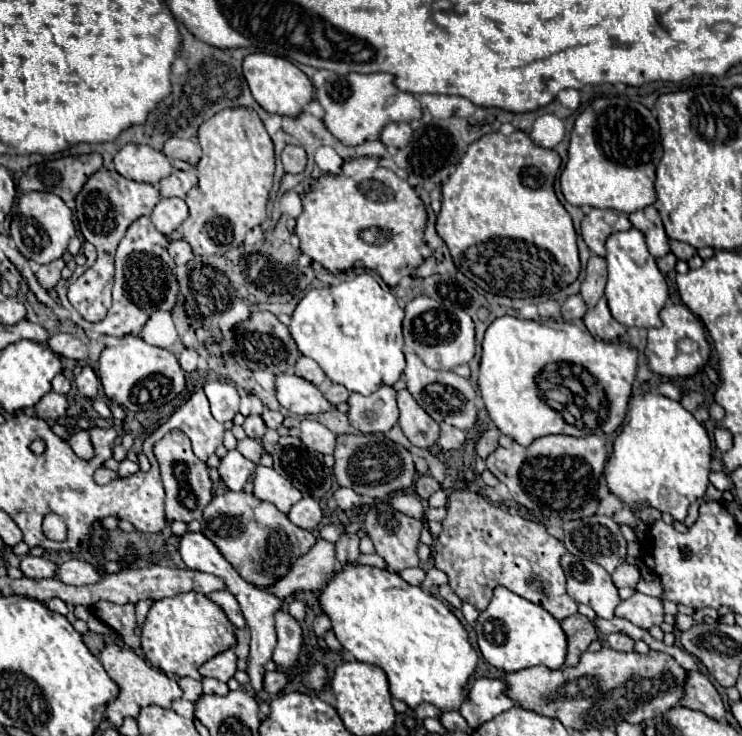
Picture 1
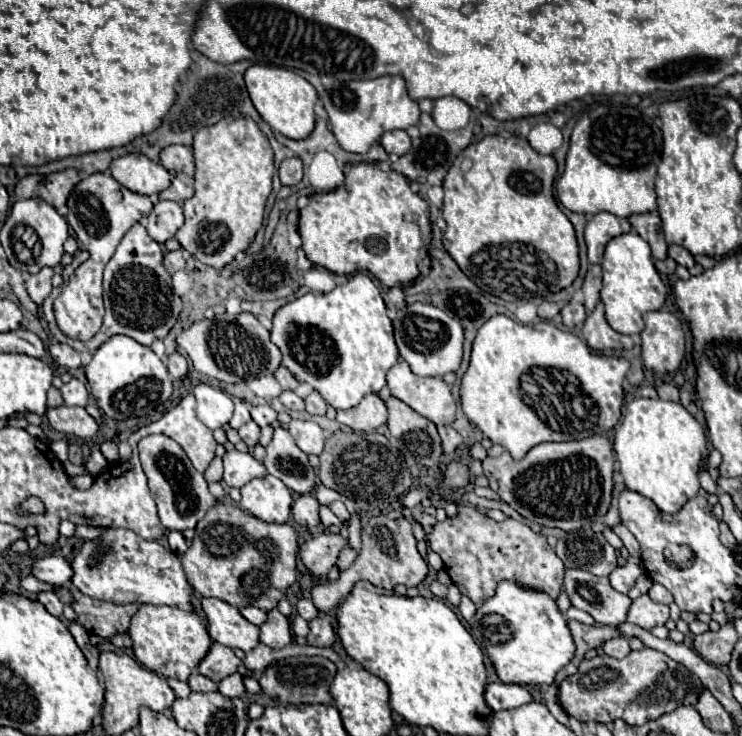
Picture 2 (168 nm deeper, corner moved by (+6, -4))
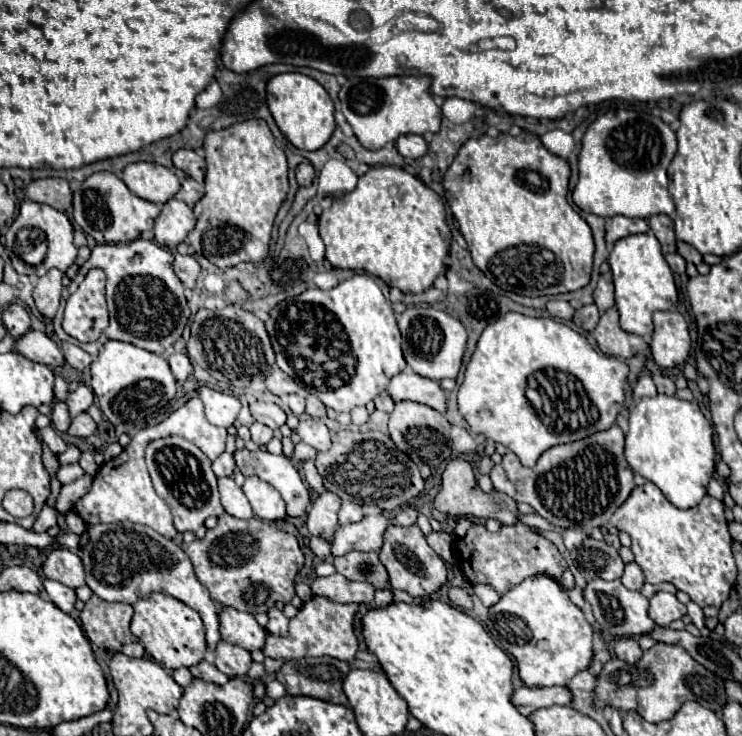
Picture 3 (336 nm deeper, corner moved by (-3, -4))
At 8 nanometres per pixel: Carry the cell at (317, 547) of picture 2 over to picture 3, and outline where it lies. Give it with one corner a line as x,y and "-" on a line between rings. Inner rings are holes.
383,515
363,517
359,523
341,525
335,531
331,553
333,557
351,553
351,551
379,551
383,543
383,531
387,529
389,521

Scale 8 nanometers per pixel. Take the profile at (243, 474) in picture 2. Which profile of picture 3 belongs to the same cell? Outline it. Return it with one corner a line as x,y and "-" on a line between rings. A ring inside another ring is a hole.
237,449
235,451
237,469
245,477
259,477
265,483
271,483
287,503
289,517
301,517
309,505
309,491
299,477
297,469
285,455
273,455
269,451
249,451

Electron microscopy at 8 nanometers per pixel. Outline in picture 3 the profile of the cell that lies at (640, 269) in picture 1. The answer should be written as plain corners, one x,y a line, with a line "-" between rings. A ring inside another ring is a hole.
641,233
641,235
629,235
615,243
613,251
609,253
609,265
613,273
615,283
615,307
619,311
619,323
627,333
635,335
651,335
653,333
653,321
651,315
655,311
673,311
677,307
677,287
673,273
661,253
661,245
653,233

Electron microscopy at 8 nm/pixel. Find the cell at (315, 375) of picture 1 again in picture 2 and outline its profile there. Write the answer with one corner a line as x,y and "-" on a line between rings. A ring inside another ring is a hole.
278,367
278,369
274,371
274,379
280,383
282,389
290,389
290,391
294,391
294,389
300,385
300,381
296,381
296,379
286,371
286,367

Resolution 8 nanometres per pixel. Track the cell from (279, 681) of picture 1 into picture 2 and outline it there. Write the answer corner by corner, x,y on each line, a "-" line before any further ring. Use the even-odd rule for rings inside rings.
292,657
292,659
282,659
274,665
270,665
262,675
260,675
260,685
266,695
278,695
280,703
324,703
332,705
334,699
330,695
330,685
336,675
336,665
330,659
324,657

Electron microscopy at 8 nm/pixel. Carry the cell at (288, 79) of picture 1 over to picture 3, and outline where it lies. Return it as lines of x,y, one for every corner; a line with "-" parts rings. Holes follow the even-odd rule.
279,73
271,77
267,83
267,105
281,133
299,149
315,151
323,147
335,129
333,101
315,79
303,73

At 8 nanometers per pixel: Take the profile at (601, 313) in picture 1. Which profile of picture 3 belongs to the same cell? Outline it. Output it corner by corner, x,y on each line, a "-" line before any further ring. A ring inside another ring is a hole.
615,307
607,309
601,315
601,321
591,331
591,337
597,341
599,349
605,355
615,355
623,359
643,353
647,349
647,343
639,335
631,335
619,327
619,315

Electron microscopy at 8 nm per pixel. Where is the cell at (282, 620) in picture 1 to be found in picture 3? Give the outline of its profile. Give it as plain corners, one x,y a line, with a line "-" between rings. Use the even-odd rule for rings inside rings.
269,609
269,623
267,623
267,631
271,633
271,635
287,635
287,625
289,625
289,619
285,617
285,613
283,611
279,611
279,609

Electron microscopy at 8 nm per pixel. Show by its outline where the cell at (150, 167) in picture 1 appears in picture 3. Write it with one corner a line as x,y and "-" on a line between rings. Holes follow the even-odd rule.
151,161
127,165
123,169
123,181
137,197
161,205
175,197
175,193
181,187
177,175
171,169

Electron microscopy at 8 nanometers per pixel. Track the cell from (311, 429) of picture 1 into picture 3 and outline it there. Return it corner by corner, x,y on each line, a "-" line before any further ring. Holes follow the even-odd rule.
303,419
295,431
299,433
301,441
315,447
317,451
329,451
331,449
331,433
323,421

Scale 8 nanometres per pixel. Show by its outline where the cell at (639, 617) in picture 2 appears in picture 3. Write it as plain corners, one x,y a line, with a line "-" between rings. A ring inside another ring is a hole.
655,593
649,603
649,615
659,627
667,627
671,621
681,619
687,613
685,605
679,603
677,597
671,593

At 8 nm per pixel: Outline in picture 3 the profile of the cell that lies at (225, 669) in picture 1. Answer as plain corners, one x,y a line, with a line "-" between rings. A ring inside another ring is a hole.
219,641
213,651
213,665
227,677
245,677
251,665
251,655
237,645

